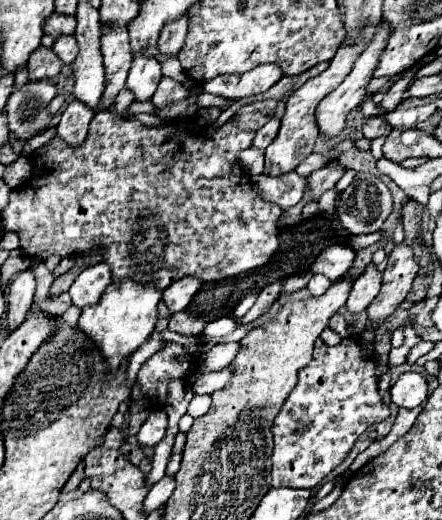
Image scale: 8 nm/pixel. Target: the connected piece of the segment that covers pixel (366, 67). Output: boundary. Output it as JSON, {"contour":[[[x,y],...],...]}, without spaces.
{"contour":[[[386,20],[378,22],[372,40],[366,44],[366,48],[362,50],[362,54],[356,58],[356,62],[354,62],[352,70],[348,72],[348,76],[338,84],[338,88],[334,88],[334,90],[318,104],[318,108],[316,108],[316,122],[318,122],[318,128],[320,128],[328,138],[332,138],[332,136],[336,136],[336,134],[340,134],[340,132],[344,130],[348,112],[350,112],[354,106],[358,106],[358,104],[362,102],[362,96],[366,94],[366,86],[368,86],[368,82],[372,80],[372,74],[374,74],[374,70],[376,70],[376,66],[378,66],[378,62],[380,62],[380,56],[382,56],[382,52],[384,52],[384,44],[386,44],[386,40],[388,40],[390,34],[392,34],[390,24],[388,24]]]}

